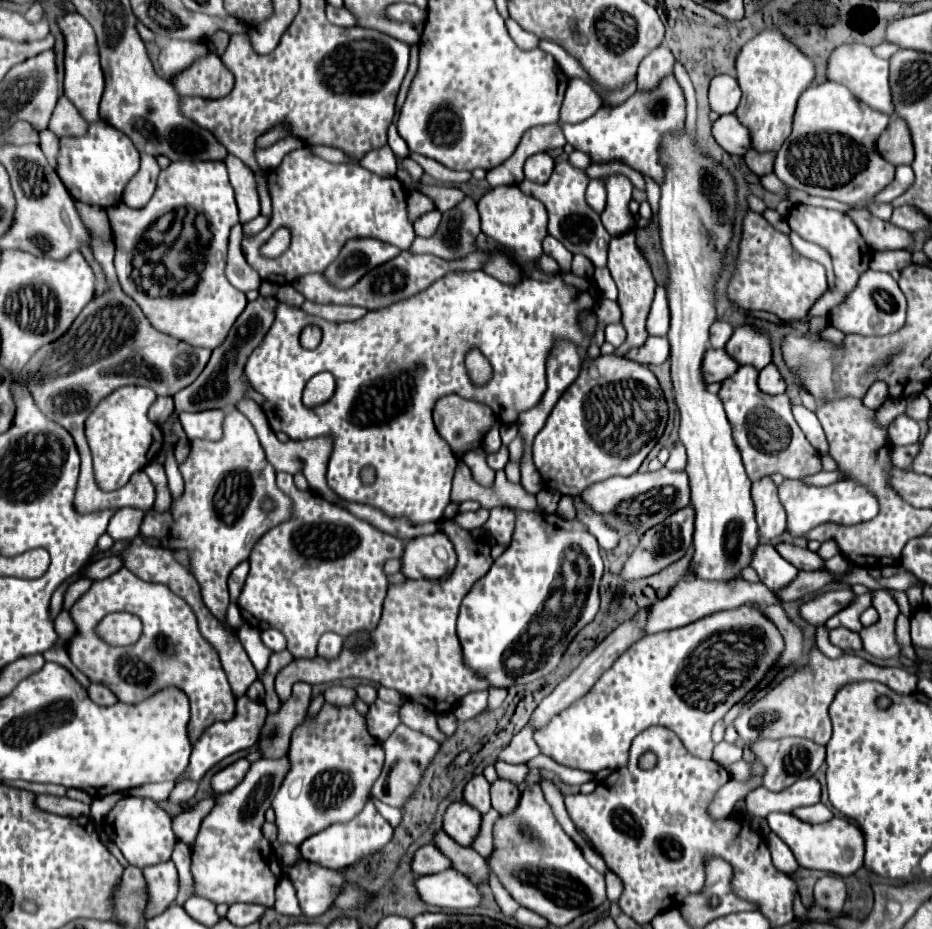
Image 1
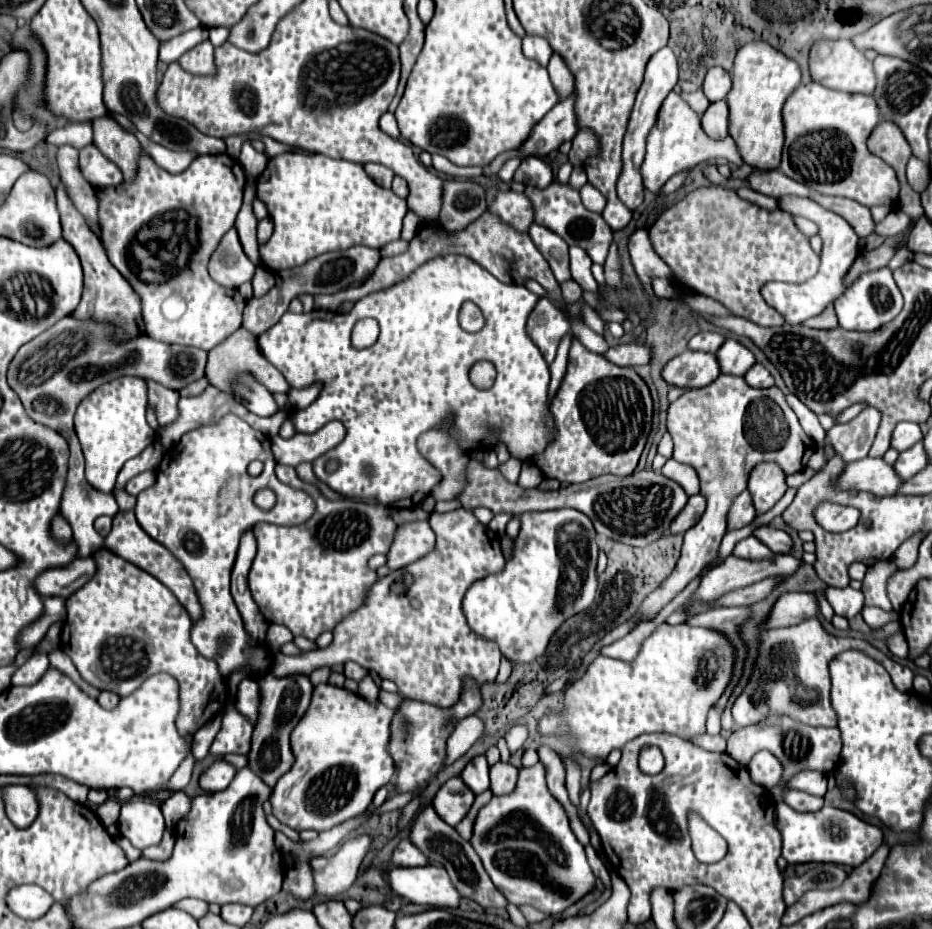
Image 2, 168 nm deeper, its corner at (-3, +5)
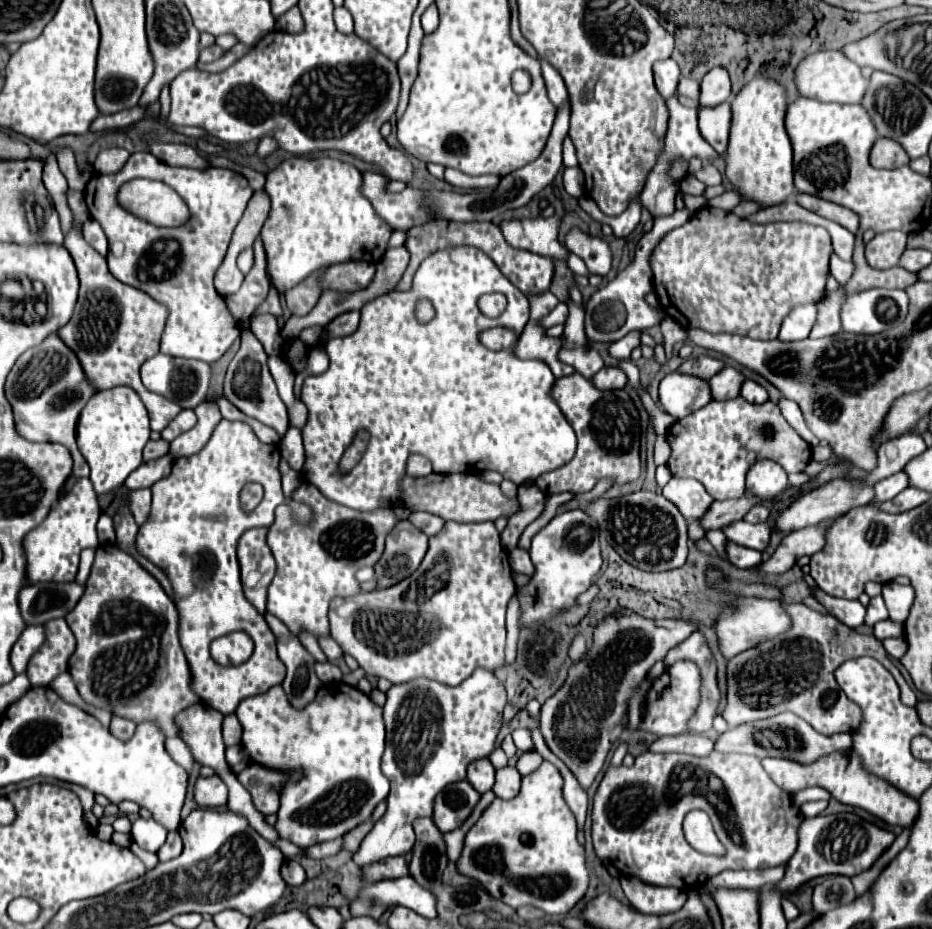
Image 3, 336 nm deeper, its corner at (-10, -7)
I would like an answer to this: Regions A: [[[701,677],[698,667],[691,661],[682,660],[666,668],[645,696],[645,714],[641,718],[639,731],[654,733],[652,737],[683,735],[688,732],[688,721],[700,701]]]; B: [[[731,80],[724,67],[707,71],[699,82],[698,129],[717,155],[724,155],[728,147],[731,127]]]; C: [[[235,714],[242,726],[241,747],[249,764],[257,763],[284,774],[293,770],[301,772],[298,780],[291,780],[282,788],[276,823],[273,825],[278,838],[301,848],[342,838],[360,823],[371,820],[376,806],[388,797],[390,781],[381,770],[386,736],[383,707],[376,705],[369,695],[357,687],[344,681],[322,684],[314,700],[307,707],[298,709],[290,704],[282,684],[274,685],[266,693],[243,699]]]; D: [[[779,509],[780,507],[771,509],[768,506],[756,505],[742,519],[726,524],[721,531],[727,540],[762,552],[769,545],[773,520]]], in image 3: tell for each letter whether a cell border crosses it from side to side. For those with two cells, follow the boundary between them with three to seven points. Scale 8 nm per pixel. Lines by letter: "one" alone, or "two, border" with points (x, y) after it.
A: one
B: two, border (729, 100), (727, 99), (713, 106), (699, 106)
C: one
D: two, border (771, 509), (770, 515), (762, 522), (748, 522), (743, 517)

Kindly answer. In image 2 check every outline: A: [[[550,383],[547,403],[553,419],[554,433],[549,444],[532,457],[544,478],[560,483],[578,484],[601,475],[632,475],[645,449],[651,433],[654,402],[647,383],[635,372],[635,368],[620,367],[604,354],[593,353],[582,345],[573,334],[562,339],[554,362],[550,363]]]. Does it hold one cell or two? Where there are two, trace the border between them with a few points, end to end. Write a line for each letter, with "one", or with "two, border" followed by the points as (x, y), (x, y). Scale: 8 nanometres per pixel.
A: two, border (573, 335), (568, 348), (564, 375), (549, 404)

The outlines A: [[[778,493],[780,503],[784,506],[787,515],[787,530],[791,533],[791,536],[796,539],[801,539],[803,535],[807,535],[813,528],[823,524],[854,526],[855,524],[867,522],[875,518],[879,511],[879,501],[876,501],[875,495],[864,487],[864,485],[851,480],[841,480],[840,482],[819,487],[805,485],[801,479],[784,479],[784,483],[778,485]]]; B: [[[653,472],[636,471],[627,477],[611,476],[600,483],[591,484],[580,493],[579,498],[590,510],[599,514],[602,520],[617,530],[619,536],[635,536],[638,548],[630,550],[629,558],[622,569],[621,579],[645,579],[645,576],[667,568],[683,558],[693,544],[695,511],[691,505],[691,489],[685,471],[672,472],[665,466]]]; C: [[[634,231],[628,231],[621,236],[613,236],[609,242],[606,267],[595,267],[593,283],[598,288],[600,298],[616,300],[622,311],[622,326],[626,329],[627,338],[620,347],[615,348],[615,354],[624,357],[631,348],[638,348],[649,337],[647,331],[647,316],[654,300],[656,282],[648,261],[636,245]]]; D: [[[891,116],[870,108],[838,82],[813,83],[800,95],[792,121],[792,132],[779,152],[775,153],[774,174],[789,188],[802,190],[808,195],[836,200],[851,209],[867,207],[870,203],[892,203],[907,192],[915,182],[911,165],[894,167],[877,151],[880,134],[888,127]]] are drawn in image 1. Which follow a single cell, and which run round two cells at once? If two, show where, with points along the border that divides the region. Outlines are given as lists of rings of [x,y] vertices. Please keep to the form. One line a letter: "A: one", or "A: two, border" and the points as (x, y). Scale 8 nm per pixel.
A: one
B: two, border (690, 505), (681, 507), (668, 515), (660, 523), (650, 527), (638, 540)
C: two, border (607, 266), (607, 270), (617, 289), (617, 300)
D: two, border (895, 167), (891, 182), (872, 201)

